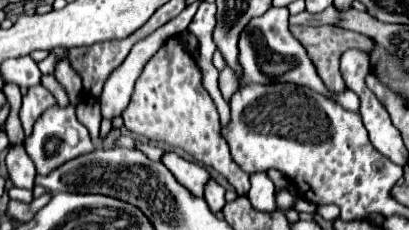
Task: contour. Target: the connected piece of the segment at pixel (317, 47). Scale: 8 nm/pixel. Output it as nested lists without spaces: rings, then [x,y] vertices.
[[[290,26],[290,32],[294,34],[296,40],[300,40],[304,44],[304,48],[308,50],[308,56],[312,58],[316,70],[320,70],[320,78],[324,82],[324,86],[328,88],[328,92],[334,92],[334,94],[340,94],[346,90],[346,84],[340,76],[340,58],[342,54],[348,50],[348,48],[358,48],[366,54],[370,54],[372,50],[372,38],[364,36],[364,34],[358,34],[358,32],[352,32],[352,30],[346,30],[346,28],[338,28],[338,26]]]

